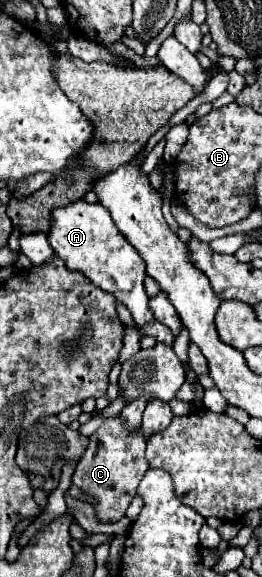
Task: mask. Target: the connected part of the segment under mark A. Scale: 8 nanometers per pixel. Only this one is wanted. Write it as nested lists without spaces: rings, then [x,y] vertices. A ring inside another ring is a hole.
[[[82,199],[66,207],[58,207],[52,211],[48,241],[54,253],[64,259],[70,271],[84,273],[96,287],[112,293],[122,305],[126,305],[138,327],[146,327],[154,321],[154,315],[148,309],[148,295],[144,291],[146,263],[118,231],[108,209],[104,209],[100,203],[86,203]]]

